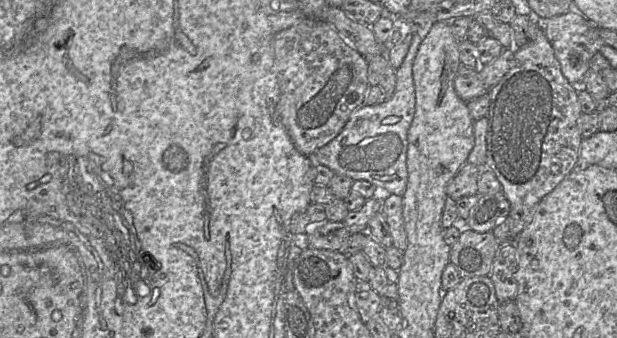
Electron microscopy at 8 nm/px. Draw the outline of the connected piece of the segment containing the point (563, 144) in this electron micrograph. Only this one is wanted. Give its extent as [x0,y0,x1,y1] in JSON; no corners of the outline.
[485,28,582,240]

